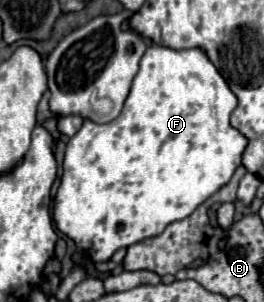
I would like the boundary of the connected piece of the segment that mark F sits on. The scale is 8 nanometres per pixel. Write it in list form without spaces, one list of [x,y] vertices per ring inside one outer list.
[[[152,44],[140,60],[140,70],[132,82],[130,94],[124,102],[120,116],[108,124],[94,124],[90,120],[84,120],[82,128],[68,140],[66,156],[64,156],[64,164],[62,164],[62,168],[64,168],[62,182],[60,182],[56,200],[54,200],[54,220],[56,220],[58,230],[62,234],[66,234],[76,244],[78,250],[88,254],[92,262],[108,262],[120,248],[128,248],[140,240],[154,238],[154,236],[162,234],[168,224],[188,218],[204,200],[208,200],[216,190],[220,190],[232,178],[234,170],[240,166],[240,156],[242,156],[248,140],[236,128],[230,126],[230,114],[234,108],[236,108],[236,96],[230,92],[228,84],[224,82],[220,72],[212,66],[212,62],[208,60],[208,56],[202,50],[198,50],[198,48],[172,50],[166,46]]]

